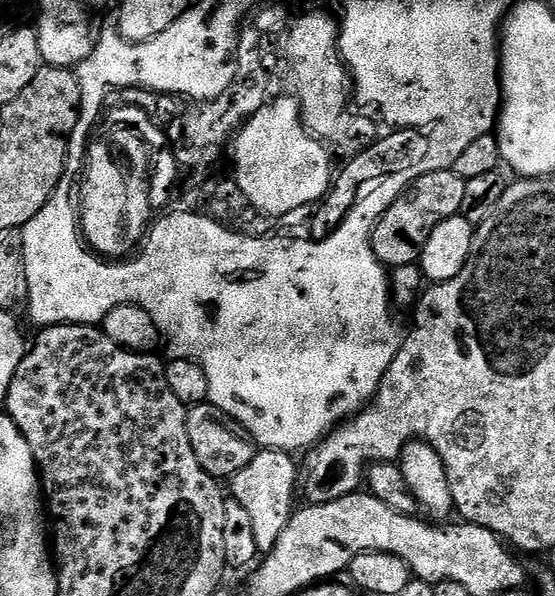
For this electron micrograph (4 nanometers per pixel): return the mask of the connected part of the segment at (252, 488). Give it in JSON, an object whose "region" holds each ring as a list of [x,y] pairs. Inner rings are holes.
{"region":[[[257,449],[254,460],[250,460],[250,464],[246,464],[246,468],[242,468],[242,472],[238,472],[230,480],[231,495],[236,502],[246,508],[246,512],[250,515],[250,521],[254,527],[254,540],[258,543],[261,555],[269,554],[274,548],[274,544],[278,544],[278,536],[282,536],[282,528],[286,528],[286,524],[298,506],[296,494],[298,498],[298,487],[302,482],[302,470],[297,459],[295,462],[292,458],[295,457],[286,450]]]}

